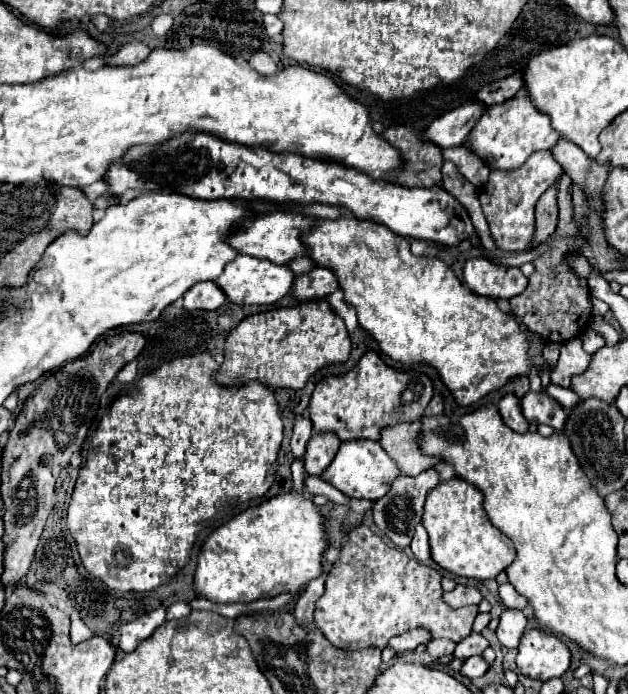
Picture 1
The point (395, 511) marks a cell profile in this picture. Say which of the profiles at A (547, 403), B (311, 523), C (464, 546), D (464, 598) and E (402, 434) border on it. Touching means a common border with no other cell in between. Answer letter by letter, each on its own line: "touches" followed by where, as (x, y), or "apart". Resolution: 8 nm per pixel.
A: apart
B: apart
C: touches (425, 500)
D: apart
E: touches (416, 474)

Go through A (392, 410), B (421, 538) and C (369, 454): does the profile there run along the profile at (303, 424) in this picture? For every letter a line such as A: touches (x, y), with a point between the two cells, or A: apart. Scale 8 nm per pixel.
A: touches (311, 423)
B: apart
C: apart

